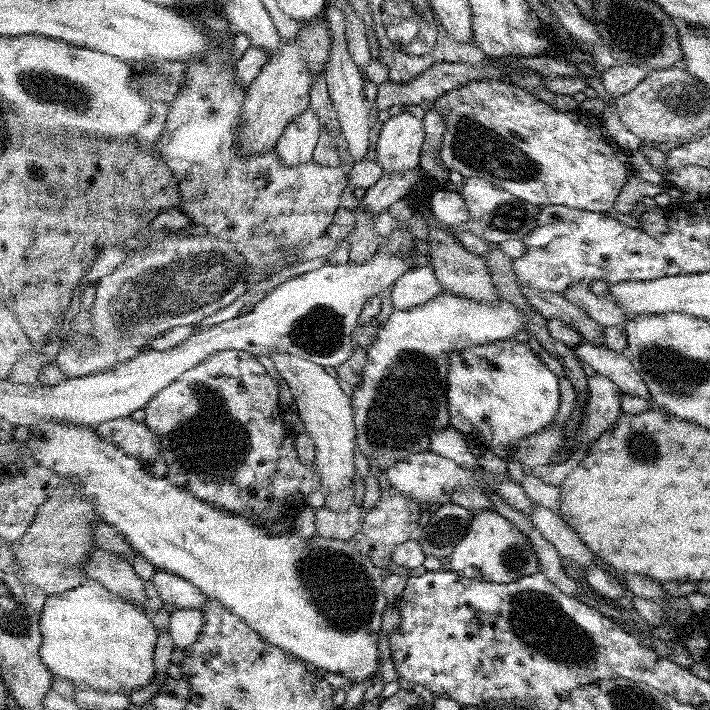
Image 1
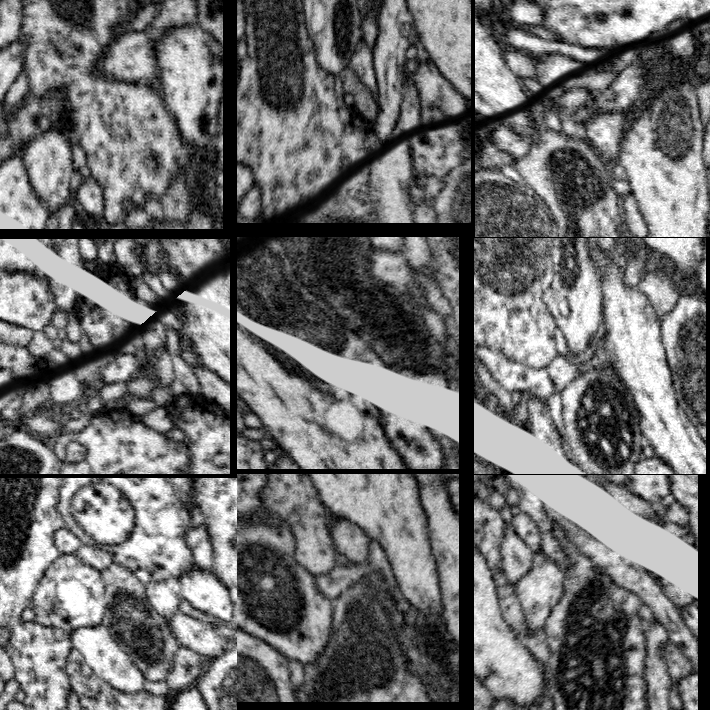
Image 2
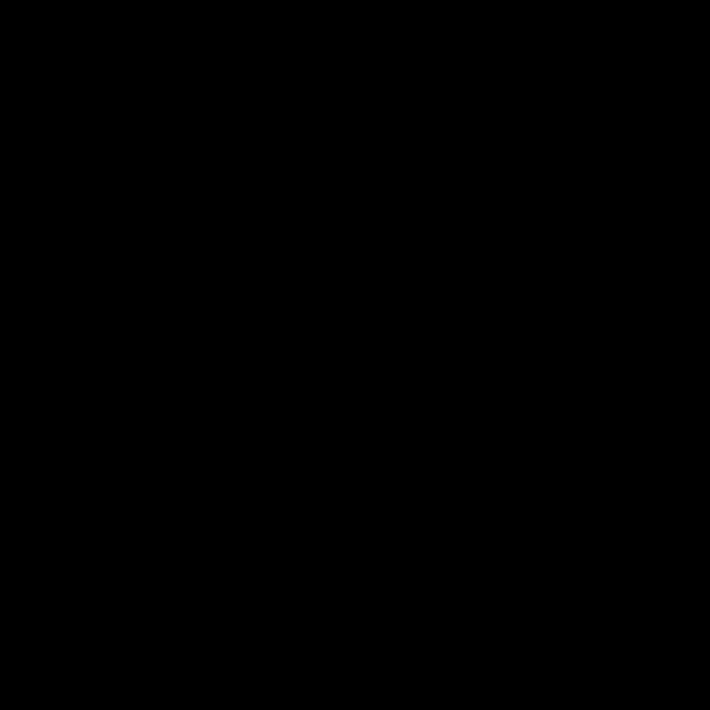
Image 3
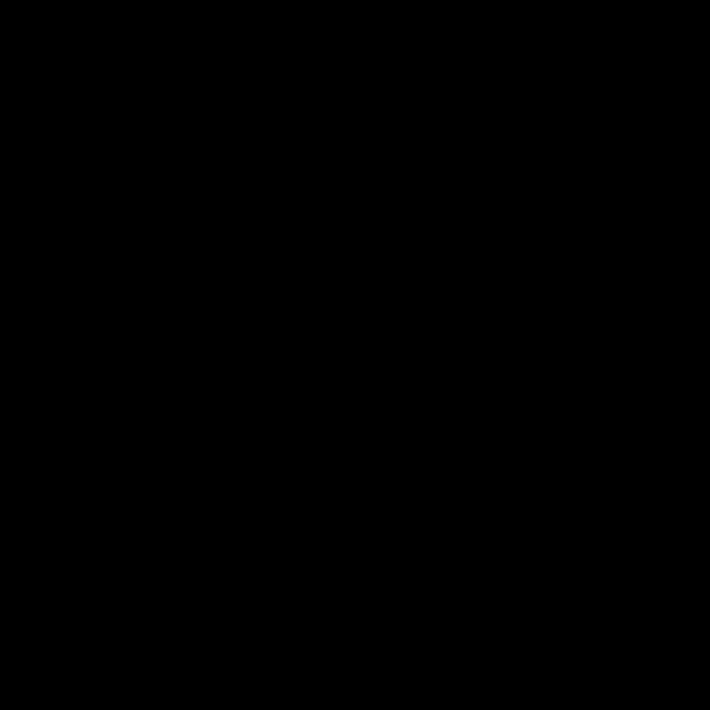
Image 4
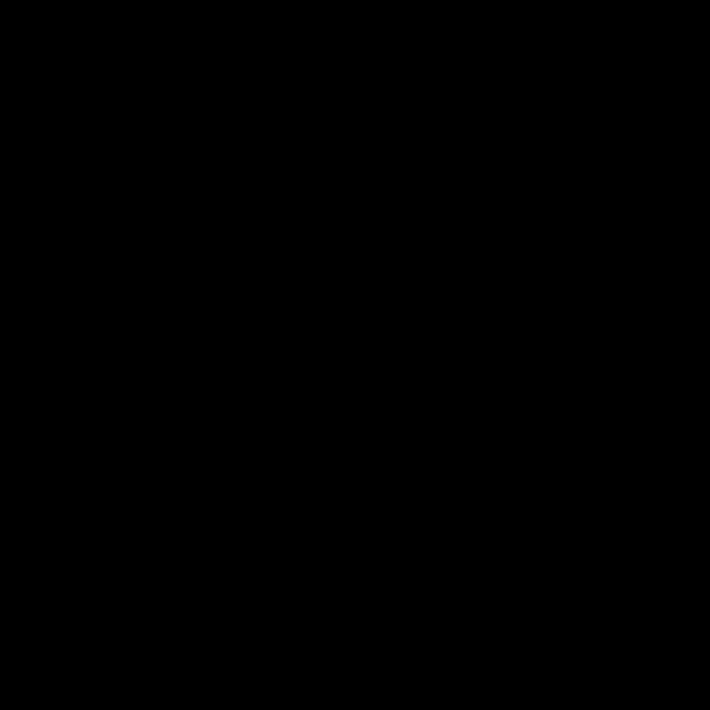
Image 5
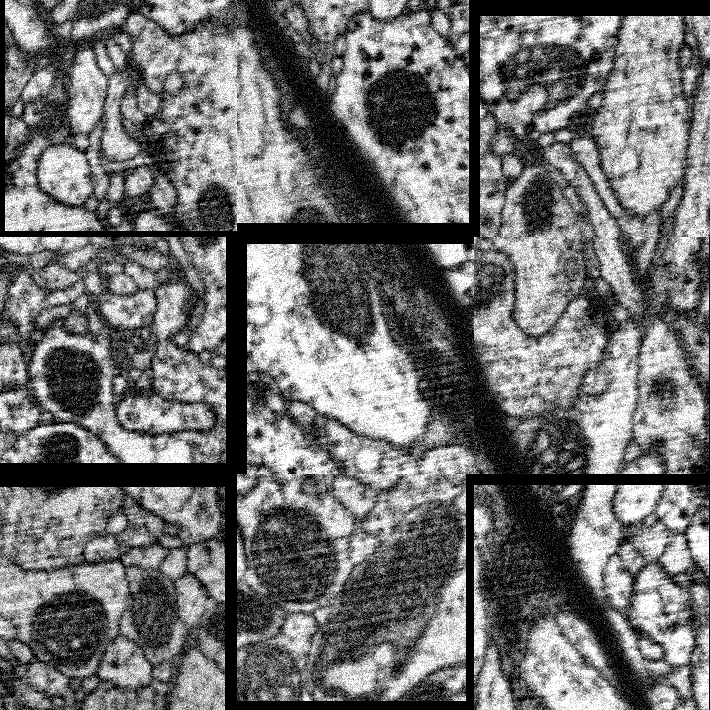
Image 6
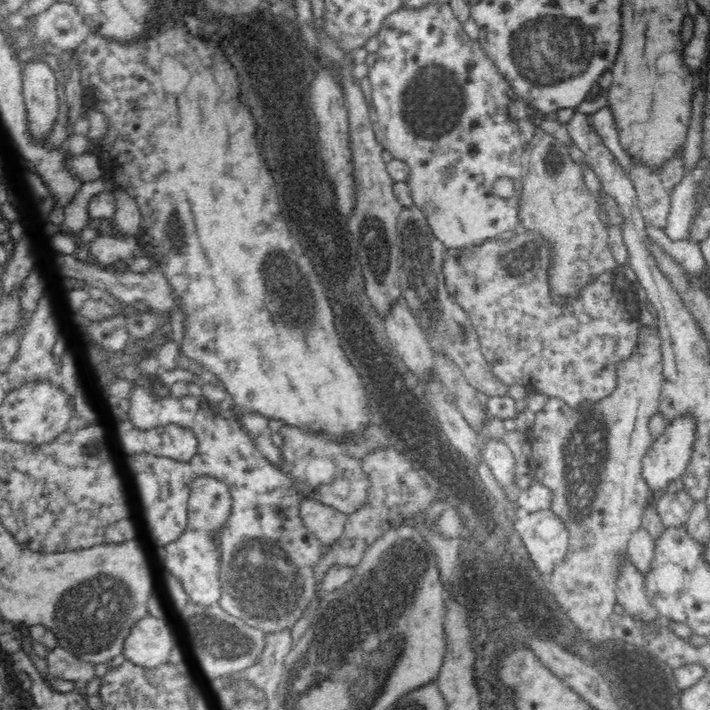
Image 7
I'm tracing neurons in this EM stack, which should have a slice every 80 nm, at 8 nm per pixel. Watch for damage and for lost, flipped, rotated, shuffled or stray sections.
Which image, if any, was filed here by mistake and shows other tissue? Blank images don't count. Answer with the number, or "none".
1

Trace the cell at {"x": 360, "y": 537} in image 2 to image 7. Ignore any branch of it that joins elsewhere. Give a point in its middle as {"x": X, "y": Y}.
{"x": 326, "y": 524}

